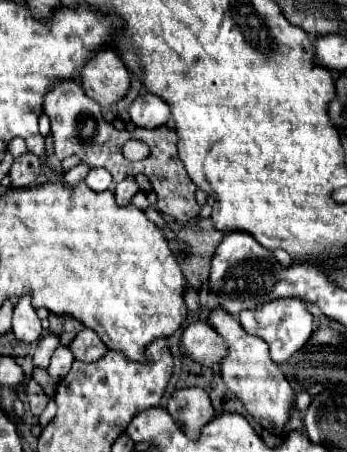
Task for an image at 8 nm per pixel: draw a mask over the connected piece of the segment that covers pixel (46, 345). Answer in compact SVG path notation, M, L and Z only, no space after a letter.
M47 333L47 335L43 335L43 337L39 339L39 343L37 343L37 349L35 349L35 355L33 355L33 357L35 357L35 359L33 359L33 365L45 369L47 363L49 363L49 359L51 359L51 355L53 355L53 351L55 351L59 345L61 345L61 341L59 341L59 335L57 335L57 333Z

